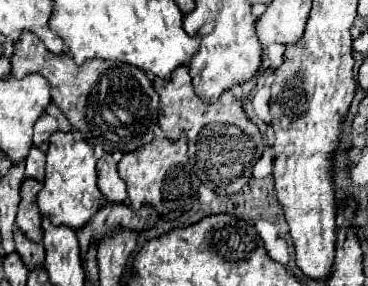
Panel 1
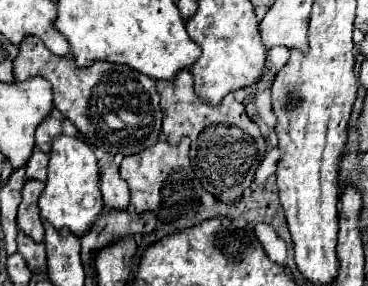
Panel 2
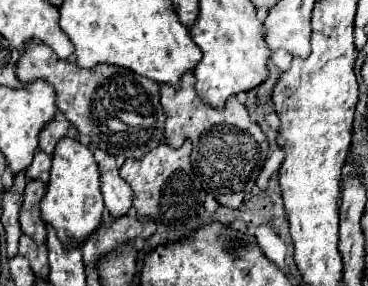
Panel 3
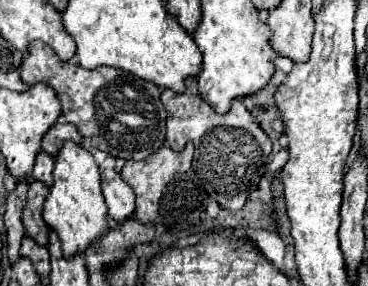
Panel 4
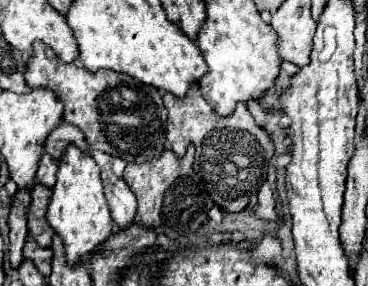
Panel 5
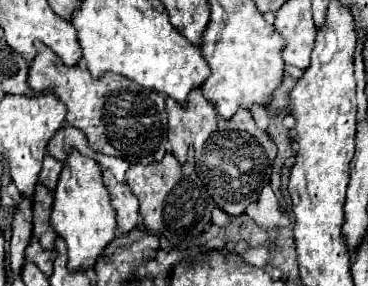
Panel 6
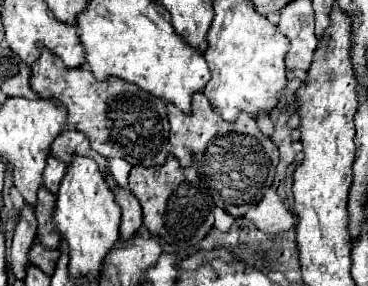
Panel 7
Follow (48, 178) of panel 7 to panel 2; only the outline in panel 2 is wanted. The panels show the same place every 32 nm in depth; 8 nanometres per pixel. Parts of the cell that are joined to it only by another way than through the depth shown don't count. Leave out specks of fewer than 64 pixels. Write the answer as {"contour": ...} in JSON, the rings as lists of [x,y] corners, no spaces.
{"contour":[[[34,148],[32,156],[30,156],[28,164],[26,164],[26,176],[44,182],[46,180],[46,166],[48,166],[48,154]]]}

